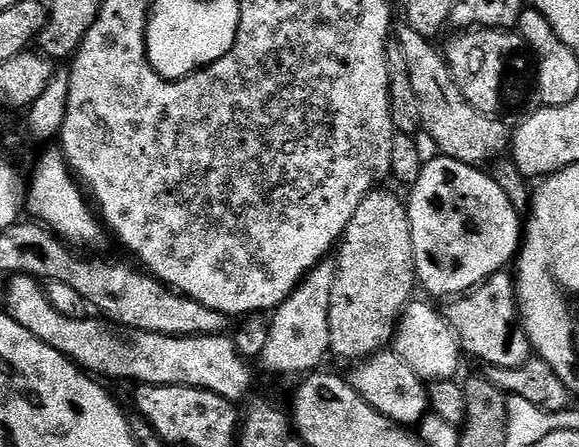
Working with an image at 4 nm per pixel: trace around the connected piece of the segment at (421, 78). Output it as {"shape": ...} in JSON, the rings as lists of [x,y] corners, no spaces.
{"shape":[[[401,26],[398,32],[396,29],[395,40],[396,36],[397,44],[401,47],[401,60],[405,63],[404,71],[411,82],[411,90],[415,90],[415,102],[419,102],[419,118],[424,135],[429,135],[437,143],[436,151],[474,166],[485,166],[494,157],[504,157],[511,144],[510,129],[505,129],[500,119],[484,116],[465,101],[438,45],[436,48],[433,45],[436,43],[430,37],[415,34],[415,30],[407,26]]]}

